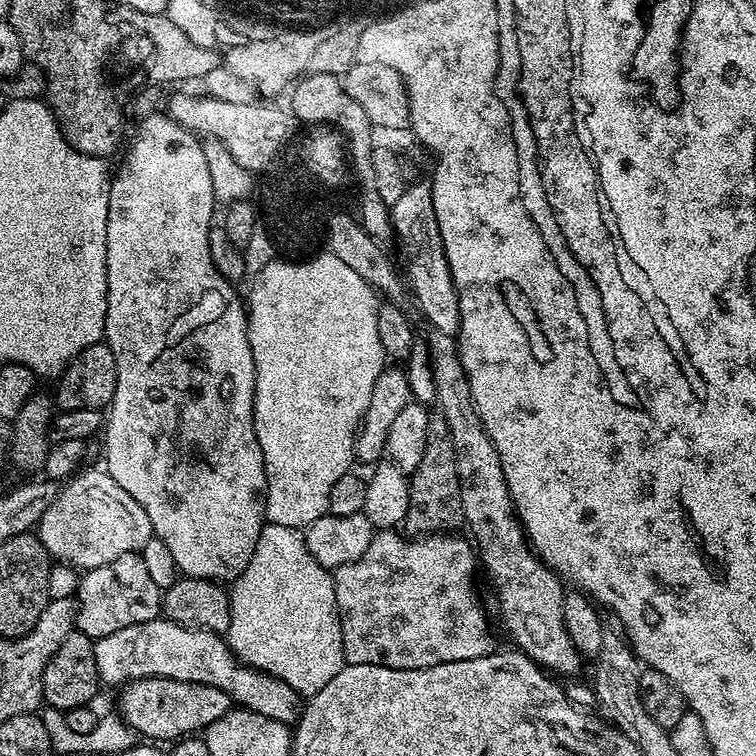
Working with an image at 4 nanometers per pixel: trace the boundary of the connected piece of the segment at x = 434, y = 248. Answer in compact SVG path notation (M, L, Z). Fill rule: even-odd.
M424 178L414 184L409 183L396 203L390 206L391 222L393 233L402 240L406 249L412 249L416 244L416 252L412 258L410 266L410 278L408 284L414 300L417 300L418 306L425 318L430 322L429 327L442 334L456 336L460 328L460 311L457 308L457 290L453 284L453 278L450 274L449 263L446 262L445 247L442 246L441 231L438 229L438 220L435 217L433 190L431 179Z

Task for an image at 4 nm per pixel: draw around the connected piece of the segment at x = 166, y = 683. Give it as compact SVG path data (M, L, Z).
M142 678L123 685L118 715L137 737L148 742L176 742L203 733L218 718L233 711L234 701L214 686L178 682L174 678Z

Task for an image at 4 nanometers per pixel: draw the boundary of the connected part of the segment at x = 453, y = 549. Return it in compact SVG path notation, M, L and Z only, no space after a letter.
M380 530L375 533L370 542L370 546L366 546L366 554L362 554L362 558L358 558L349 564L343 564L341 568L335 569L332 576L334 594L337 596L337 610L340 612L341 632L342 632L342 646L344 647L344 659L350 664L373 664L374 666L386 666L387 668L401 668L402 670L414 670L415 668L425 668L426 666L438 666L442 662L466 662L466 658L482 658L493 651L494 644L492 644L492 632L488 629L488 616L484 613L484 608L480 605L480 596L476 593L476 568L478 572L478 556L474 551L473 545L460 537L460 534L420 534L415 538L408 538L412 540L403 540L399 536L399 531L396 530Z

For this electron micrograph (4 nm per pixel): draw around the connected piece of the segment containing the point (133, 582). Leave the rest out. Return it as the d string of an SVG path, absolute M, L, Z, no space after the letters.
M138 552L122 554L106 566L87 569L79 577L74 597L76 606L75 631L86 634L92 641L106 638L126 626L138 626L138 622L150 622L162 612L162 589L150 578L143 555Z

